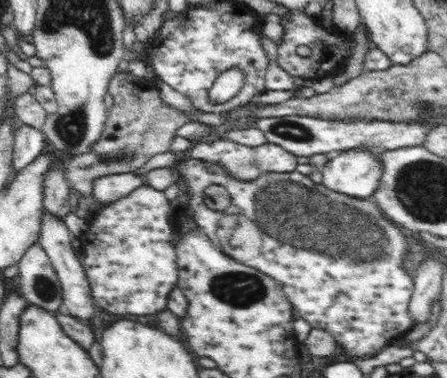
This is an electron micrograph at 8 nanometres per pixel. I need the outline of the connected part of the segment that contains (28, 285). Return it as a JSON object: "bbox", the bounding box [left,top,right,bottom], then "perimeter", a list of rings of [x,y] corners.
{"bbox":[17,245,63,313],"perimeter":[[[31,245],[17,265],[19,289],[28,303],[52,313],[62,312],[63,288],[43,246]]]}

